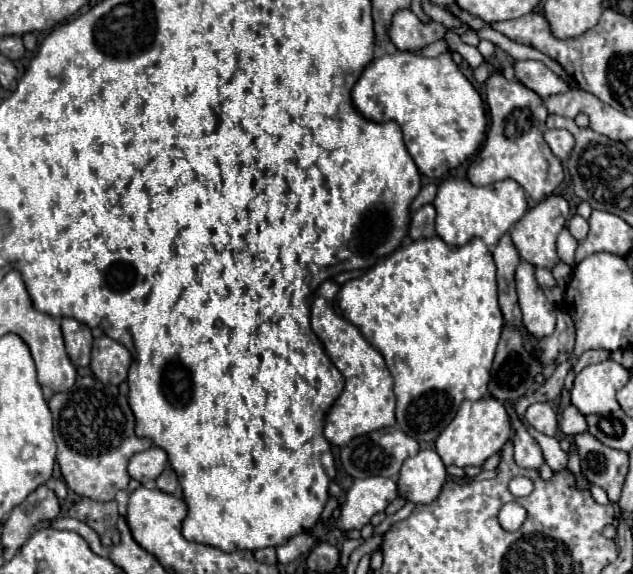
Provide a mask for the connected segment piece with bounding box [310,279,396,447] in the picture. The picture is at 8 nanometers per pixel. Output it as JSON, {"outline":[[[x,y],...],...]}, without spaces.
{"outline":[[[328,279],[324,281],[316,297],[312,301],[312,331],[318,335],[318,339],[324,343],[328,357],[332,363],[340,369],[340,373],[346,377],[346,385],[342,395],[332,403],[332,407],[326,413],[326,423],[324,423],[324,435],[332,445],[346,447],[356,435],[366,435],[368,431],[378,431],[384,427],[394,427],[396,417],[394,417],[394,407],[396,399],[392,393],[392,375],[384,363],[384,357],[380,351],[376,351],[360,333],[360,329],[352,323],[348,323],[344,317],[332,313],[332,303],[334,295],[338,293],[338,285]]]}

